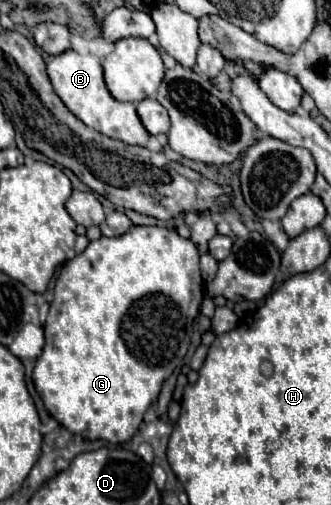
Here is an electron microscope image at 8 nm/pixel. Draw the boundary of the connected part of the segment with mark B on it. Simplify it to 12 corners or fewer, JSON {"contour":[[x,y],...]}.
{"contour":[[65,50],[47,64],[63,104],[89,128],[145,146],[133,102],[119,102],[101,60]]}

